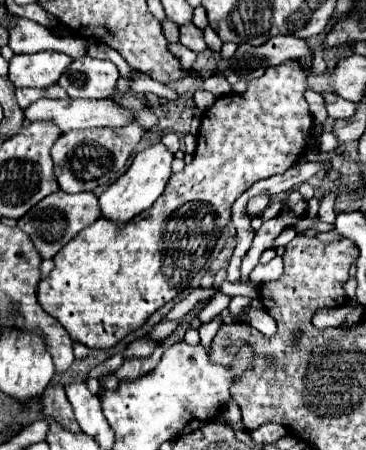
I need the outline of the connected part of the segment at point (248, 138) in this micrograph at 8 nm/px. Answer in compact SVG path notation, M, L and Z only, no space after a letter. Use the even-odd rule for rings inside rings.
M287 60L285 64L265 68L265 74L251 80L243 94L217 98L215 104L201 114L203 120L193 160L169 178L165 192L157 198L153 208L127 224L113 224L99 218L57 252L53 258L55 268L39 282L37 290L43 310L59 320L73 340L87 348L113 348L129 332L141 328L157 308L189 288L195 274L203 270L219 238L219 230L231 222L233 202L255 182L283 174L305 154L313 128L313 114L305 100L307 90L305 66L299 60ZM193 204L197 206L195 216L191 212Z

